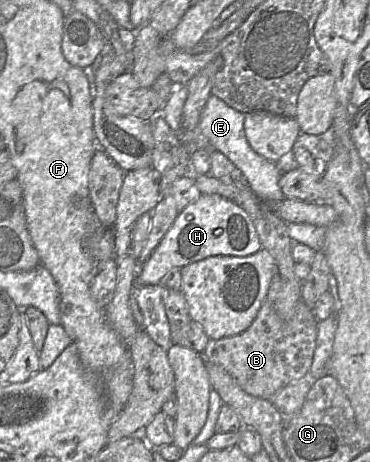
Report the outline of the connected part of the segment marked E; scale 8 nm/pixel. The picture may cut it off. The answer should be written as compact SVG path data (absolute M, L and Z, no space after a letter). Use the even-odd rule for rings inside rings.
M211 94L203 108L196 129L198 140L190 141L190 143L192 146L210 147L224 154L243 173L260 200L267 206L276 206L286 198L279 187L282 173L276 163L266 160L250 146L244 131L246 115Z

